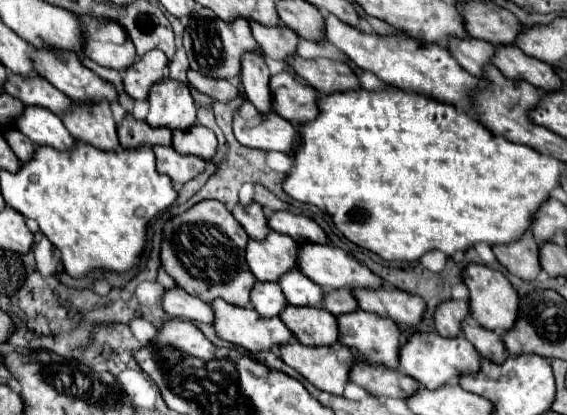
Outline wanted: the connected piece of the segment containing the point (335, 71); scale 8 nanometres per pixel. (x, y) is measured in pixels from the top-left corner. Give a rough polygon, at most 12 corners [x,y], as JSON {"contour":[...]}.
{"contour":[[303,59],[285,63],[321,95],[361,87],[343,61]]}

